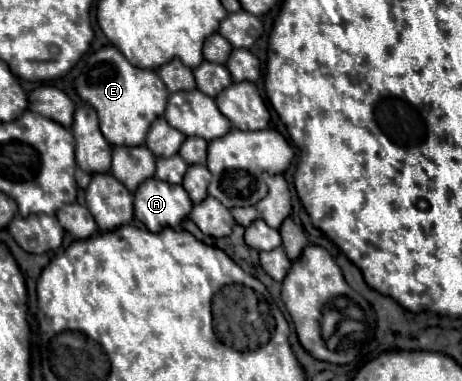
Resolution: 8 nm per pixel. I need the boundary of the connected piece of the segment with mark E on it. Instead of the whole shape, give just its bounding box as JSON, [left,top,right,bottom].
[76,46,170,146]

